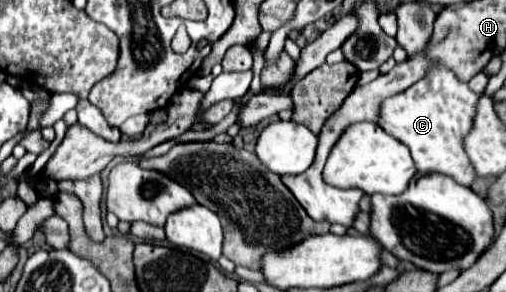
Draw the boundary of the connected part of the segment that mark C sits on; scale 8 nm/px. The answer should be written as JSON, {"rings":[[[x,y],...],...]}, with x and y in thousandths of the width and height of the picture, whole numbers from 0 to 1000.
{"rings":[[[850,219],[834,274],[794,322],[759,342],[747,425],[810,507],[826,589],[870,589],[893,603],[913,637],[933,637],[941,596],[913,486],[937,432],[945,336],[949,322],[933,315],[925,281],[913,281],[893,240]]]}

